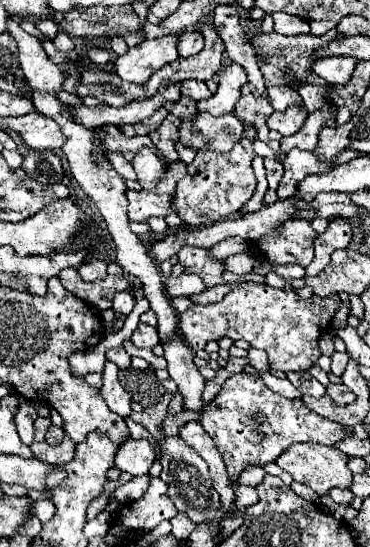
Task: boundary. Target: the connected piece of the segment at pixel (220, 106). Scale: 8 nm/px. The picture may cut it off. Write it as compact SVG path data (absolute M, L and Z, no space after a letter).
M230 63L218 75L218 91L210 99L198 101L198 111L208 111L214 117L232 113L236 101L240 99L240 89L244 83L248 83L244 67L238 63Z

